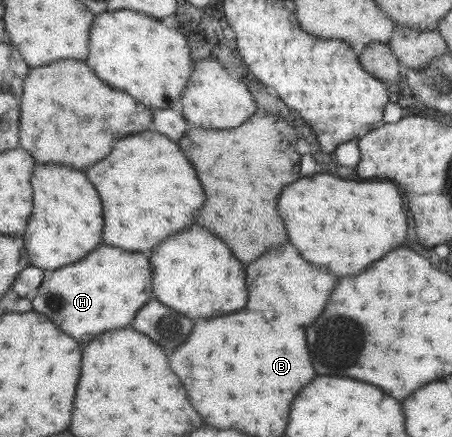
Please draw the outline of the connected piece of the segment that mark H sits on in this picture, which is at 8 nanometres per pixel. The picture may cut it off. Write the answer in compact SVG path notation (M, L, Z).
M101 244L93 248L85 257L85 259L67 264L59 270L44 271L45 280L42 279L35 293L30 295L33 312L47 316L61 332L65 332L79 344L87 344L101 332L128 327L135 312L149 298L154 298L151 282L152 268L146 254L127 252L121 248Z

